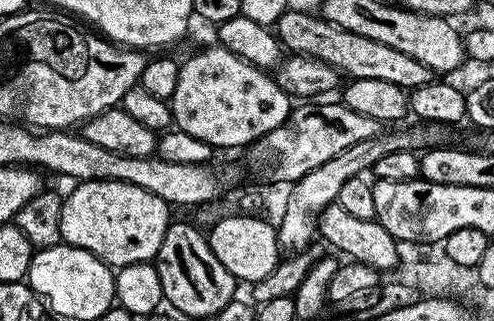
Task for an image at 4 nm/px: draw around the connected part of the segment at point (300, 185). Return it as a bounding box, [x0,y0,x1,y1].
[277,121,449,255]

